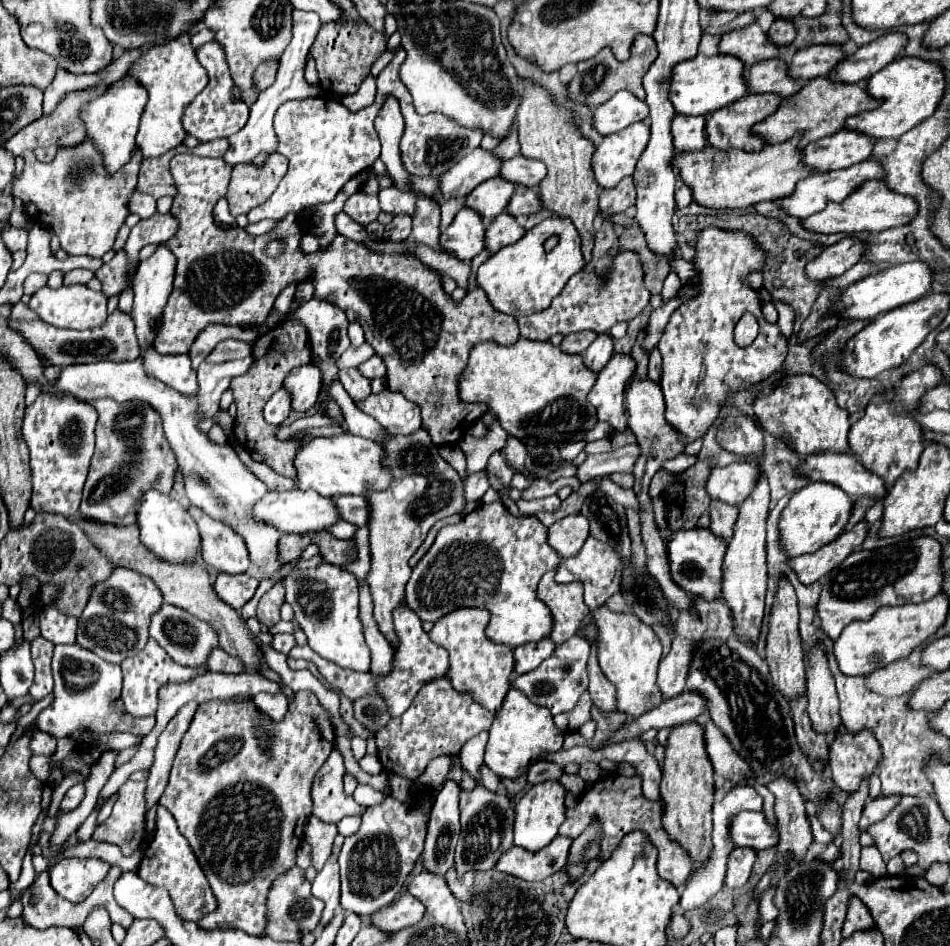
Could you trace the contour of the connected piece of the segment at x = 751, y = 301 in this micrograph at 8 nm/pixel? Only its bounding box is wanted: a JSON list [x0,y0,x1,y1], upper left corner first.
[659,228,787,446]

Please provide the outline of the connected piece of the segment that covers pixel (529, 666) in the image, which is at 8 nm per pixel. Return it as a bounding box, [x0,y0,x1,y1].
[513,638,555,674]

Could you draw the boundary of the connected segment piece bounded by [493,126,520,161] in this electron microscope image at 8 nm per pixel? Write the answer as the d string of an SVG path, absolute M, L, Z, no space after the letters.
M513 126L511 134L503 140L494 150L494 154L501 160L511 159L520 152L517 129Z

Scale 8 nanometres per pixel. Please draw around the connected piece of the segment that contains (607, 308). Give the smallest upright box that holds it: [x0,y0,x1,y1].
[519,250,651,342]

